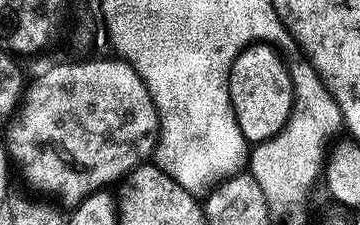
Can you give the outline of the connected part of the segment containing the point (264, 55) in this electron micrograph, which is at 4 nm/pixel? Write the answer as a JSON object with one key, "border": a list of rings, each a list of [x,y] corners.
{"border":[[[249,44],[236,58],[236,62],[232,62],[228,90],[240,134],[251,145],[272,139],[289,122],[293,110],[293,82],[282,60],[282,53],[274,45]]]}

